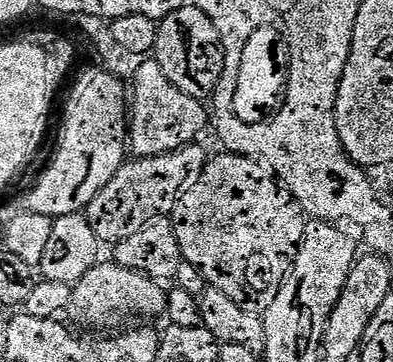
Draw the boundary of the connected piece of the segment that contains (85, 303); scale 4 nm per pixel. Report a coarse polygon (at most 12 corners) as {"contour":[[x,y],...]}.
{"contour":[[98,261],[71,288],[67,315],[97,327],[164,316],[158,280]]}

